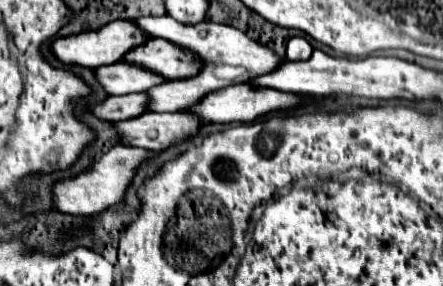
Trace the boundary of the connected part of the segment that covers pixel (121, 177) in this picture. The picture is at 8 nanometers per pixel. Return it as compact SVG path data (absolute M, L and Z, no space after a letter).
M114 146L110 150L104 150L104 154L90 166L88 172L80 174L78 178L64 180L54 186L54 204L60 212L64 214L74 214L74 216L94 216L110 206L116 206L124 202L126 190L136 176L138 168L146 164L150 158L154 158L156 152L144 150L144 148L134 148L134 146Z

